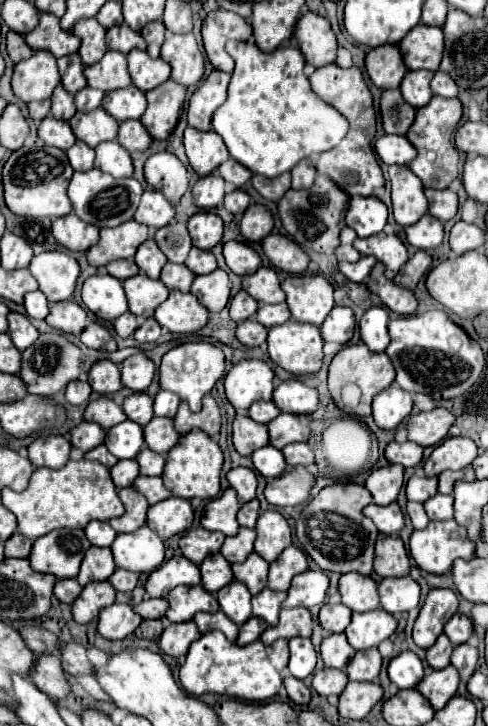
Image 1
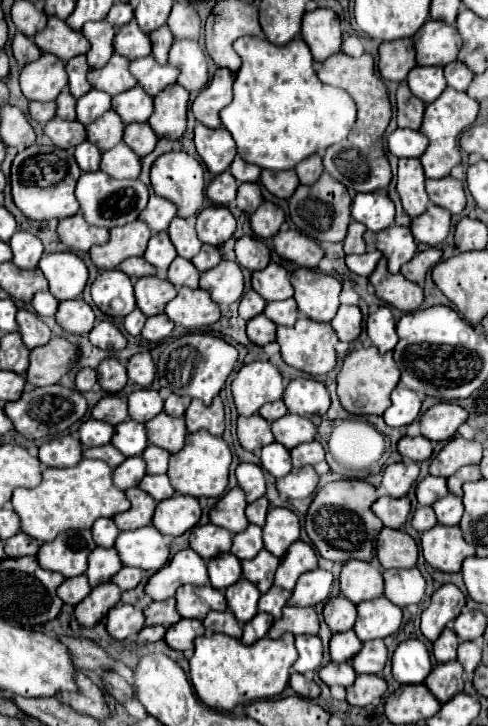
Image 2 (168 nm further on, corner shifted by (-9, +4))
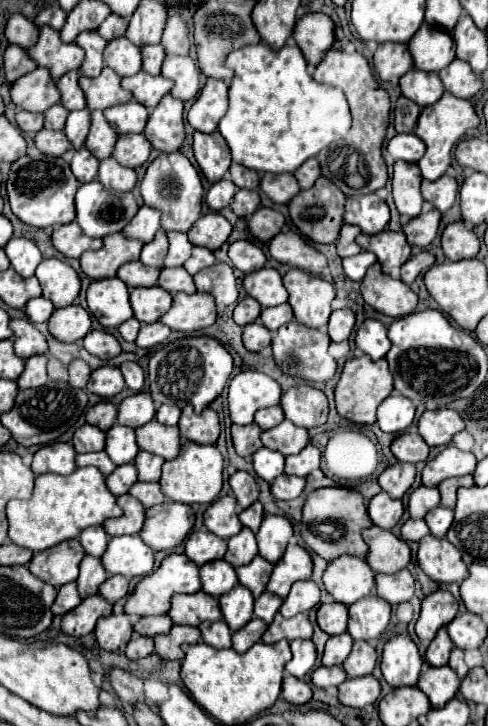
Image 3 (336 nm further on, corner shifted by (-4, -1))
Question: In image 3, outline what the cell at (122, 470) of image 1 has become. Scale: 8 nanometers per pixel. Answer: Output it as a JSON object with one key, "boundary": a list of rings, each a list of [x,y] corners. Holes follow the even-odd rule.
{"boundary":[[[133,463],[119,465],[109,477],[107,477],[107,489],[119,497],[131,489],[131,485],[137,481],[137,469]]]}

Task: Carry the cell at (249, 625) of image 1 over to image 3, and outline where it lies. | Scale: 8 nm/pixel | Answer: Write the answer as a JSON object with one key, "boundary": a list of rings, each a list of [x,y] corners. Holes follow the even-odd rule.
{"boundary":[[[251,619],[245,627],[241,627],[239,631],[233,633],[233,649],[237,649],[239,653],[245,653],[253,643],[257,643],[261,639],[261,635],[265,633],[267,623],[261,619]]]}

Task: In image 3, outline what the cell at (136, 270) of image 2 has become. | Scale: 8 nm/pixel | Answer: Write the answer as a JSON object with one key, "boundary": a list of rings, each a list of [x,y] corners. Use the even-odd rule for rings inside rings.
{"boundary":[[[131,261],[119,267],[117,277],[127,283],[129,287],[151,287],[157,285],[159,279],[159,269],[157,267],[147,267],[141,261]]]}

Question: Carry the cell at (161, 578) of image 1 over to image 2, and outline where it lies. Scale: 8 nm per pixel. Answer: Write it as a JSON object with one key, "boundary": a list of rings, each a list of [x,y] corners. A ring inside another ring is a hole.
{"boundary":[[[186,548],[174,554],[172,560],[148,580],[146,594],[152,600],[166,600],[174,596],[182,584],[203,586],[206,582],[206,560],[200,558],[192,548]]]}

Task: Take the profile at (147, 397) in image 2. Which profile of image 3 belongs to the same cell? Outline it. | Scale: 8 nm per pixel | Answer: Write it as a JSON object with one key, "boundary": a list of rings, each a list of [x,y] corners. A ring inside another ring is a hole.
{"boundary":[[[135,393],[121,401],[117,423],[137,429],[155,417],[155,405],[149,393]]]}

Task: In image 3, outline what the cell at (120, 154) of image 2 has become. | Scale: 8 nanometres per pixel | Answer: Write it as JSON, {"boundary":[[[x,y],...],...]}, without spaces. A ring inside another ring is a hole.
{"boundary":[[[113,157],[101,161],[97,179],[101,181],[103,187],[109,187],[111,191],[117,191],[117,193],[127,193],[137,183],[135,171],[129,167],[121,167]]]}

